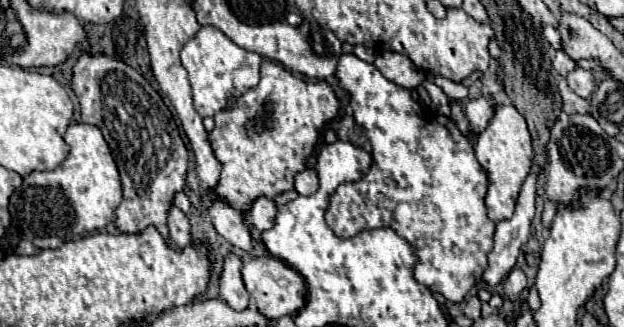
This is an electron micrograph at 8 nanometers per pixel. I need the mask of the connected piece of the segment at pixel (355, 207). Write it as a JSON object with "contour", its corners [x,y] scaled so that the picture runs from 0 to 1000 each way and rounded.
{"contour":[[[571,168],[545,174],[545,211],[538,217],[538,235],[545,266],[561,284],[567,364],[596,437],[599,492],[593,523],[577,554],[551,560],[529,596],[522,688],[548,731],[567,725],[583,700],[622,694],[635,706],[663,761],[663,853],[683,872],[689,890],[712,902],[712,914],[737,927],[769,859],[776,810],[782,810],[779,780],[788,761],[792,725],[792,682],[782,670],[776,621],[785,554],[779,517],[760,474],[763,413],[740,413],[724,364],[702,346],[692,346],[692,370],[686,370],[683,346],[670,333],[654,272],[622,248],[596,193],[577,187]]]}

